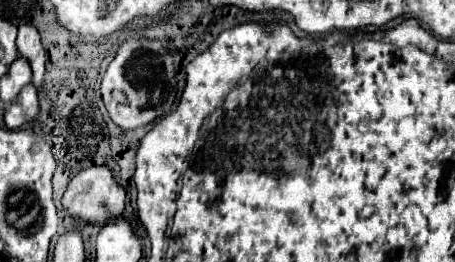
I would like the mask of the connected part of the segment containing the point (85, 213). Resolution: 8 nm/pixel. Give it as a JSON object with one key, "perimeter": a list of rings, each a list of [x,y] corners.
{"perimeter":[[[93,166],[87,170],[81,170],[67,186],[67,192],[61,200],[63,208],[69,216],[83,220],[87,224],[103,226],[113,218],[119,218],[125,210],[125,190],[113,180],[113,174],[107,166]]]}

